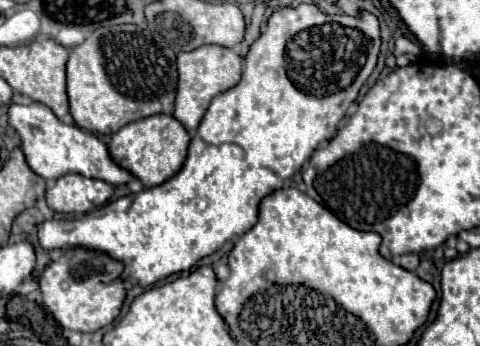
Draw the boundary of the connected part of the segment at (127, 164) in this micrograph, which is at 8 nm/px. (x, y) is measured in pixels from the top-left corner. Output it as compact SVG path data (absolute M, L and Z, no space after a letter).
M151 115L121 127L109 145L109 153L117 165L131 171L145 187L161 185L183 167L189 149L189 133L173 115Z

